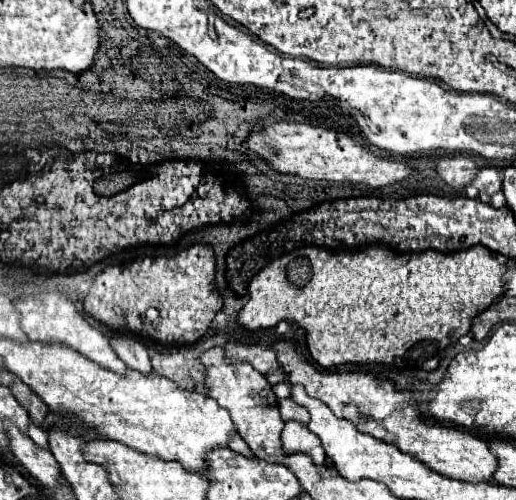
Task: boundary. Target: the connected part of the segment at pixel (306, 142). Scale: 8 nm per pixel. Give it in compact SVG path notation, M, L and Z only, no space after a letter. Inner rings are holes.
M279 122L273 126L265 126L263 130L255 128L249 136L249 148L255 150L263 160L267 160L277 172L297 174L301 178L365 184L369 188L389 186L417 172L411 166L397 164L395 160L381 160L381 156L361 148L343 132L323 130L309 124Z

